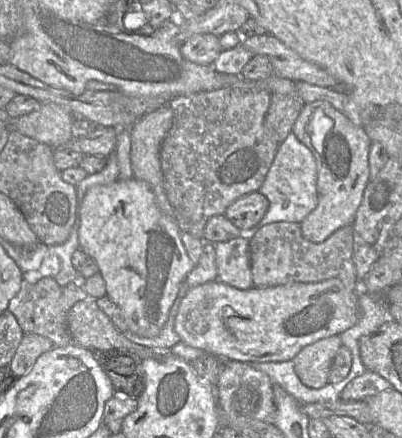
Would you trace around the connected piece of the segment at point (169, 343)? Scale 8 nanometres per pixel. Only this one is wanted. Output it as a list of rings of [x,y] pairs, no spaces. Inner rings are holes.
[[[185,283],[180,286],[177,298],[175,299],[170,309],[168,320],[158,336],[153,338],[145,338],[136,335],[129,329],[126,332],[123,332],[125,336],[133,343],[149,348],[168,350],[170,352],[172,347],[181,341],[179,336],[175,332],[175,318],[179,309],[181,299],[187,293],[188,288],[189,287]]]

